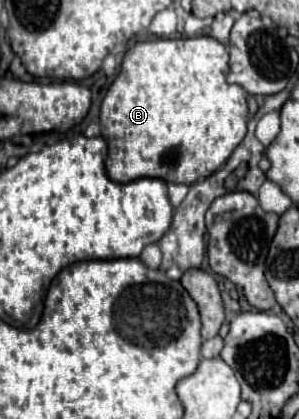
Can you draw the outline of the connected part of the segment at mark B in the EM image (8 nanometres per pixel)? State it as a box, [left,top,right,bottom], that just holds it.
[101,35,249,185]

